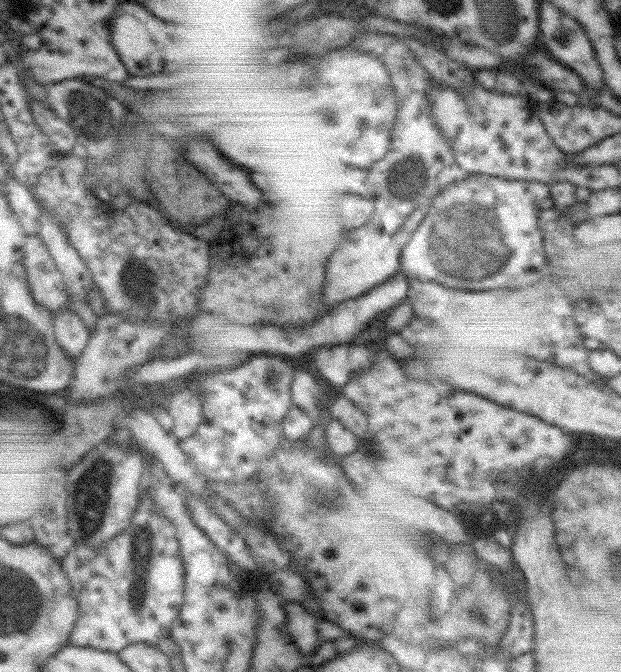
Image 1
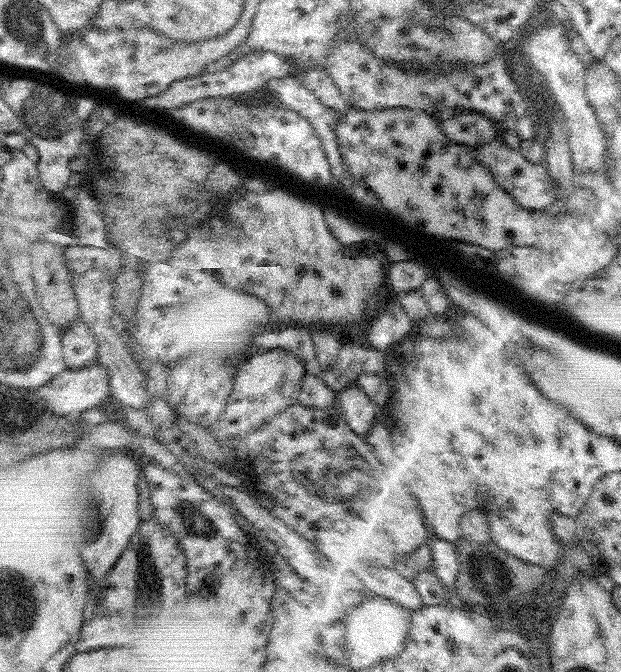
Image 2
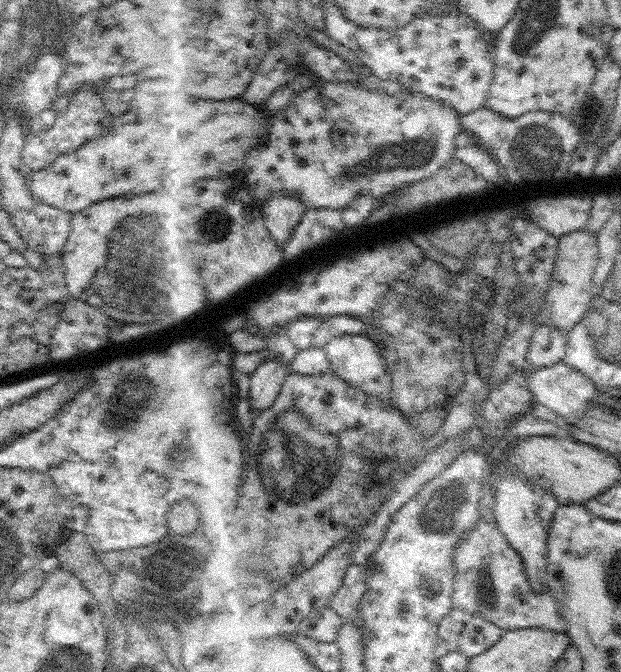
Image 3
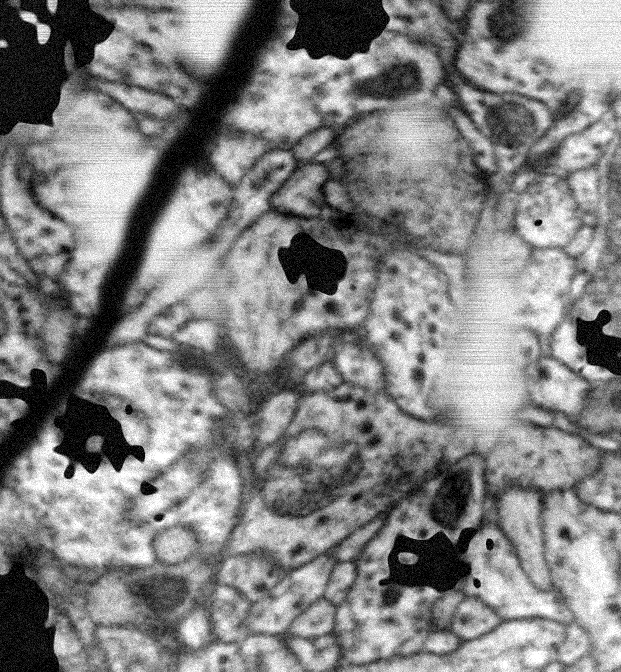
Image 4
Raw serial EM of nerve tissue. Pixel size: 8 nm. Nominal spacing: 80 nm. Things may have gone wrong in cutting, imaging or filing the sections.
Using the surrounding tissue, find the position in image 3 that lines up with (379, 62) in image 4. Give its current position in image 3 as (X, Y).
(410, 123)

